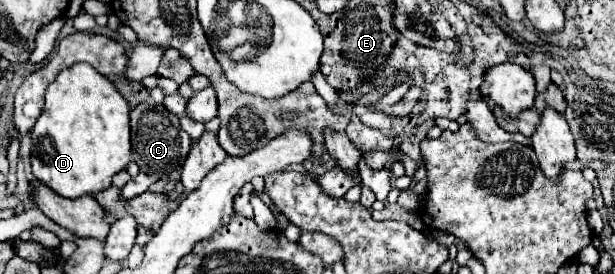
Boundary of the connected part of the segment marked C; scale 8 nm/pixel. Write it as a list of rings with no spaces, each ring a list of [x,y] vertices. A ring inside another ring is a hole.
[[[148,103],[136,105],[130,113],[130,127],[132,127],[132,159],[134,159],[134,163],[140,165],[140,173],[122,187],[120,199],[132,199],[132,197],[144,193],[164,173],[172,173],[172,171],[180,169],[190,151],[190,145],[192,145],[190,135],[186,131],[182,131],[182,127],[180,127],[180,119],[176,115],[168,113],[168,109],[164,105],[148,105]]]

